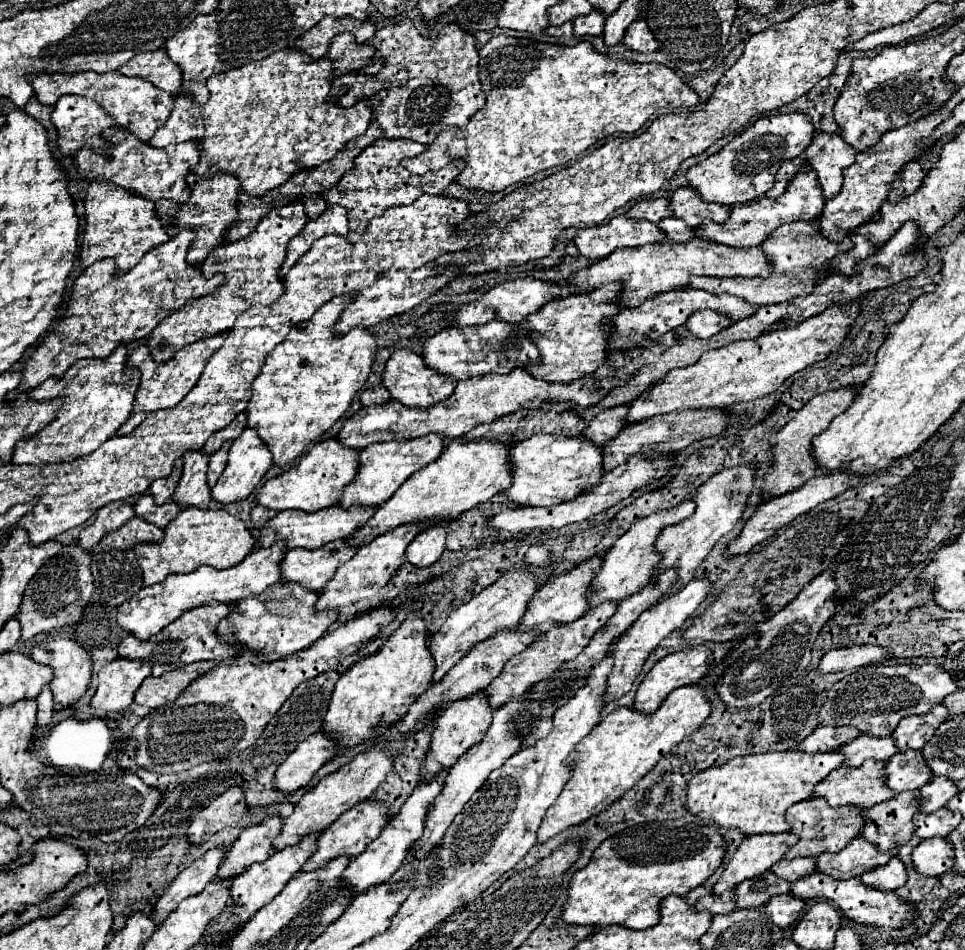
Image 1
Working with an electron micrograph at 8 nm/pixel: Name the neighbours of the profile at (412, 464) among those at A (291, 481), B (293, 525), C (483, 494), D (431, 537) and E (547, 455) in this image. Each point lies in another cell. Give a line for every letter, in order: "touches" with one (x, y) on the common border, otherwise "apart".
A: touches (352, 478)
B: touches (355, 506)
C: touches (411, 475)
D: apart
E: apart

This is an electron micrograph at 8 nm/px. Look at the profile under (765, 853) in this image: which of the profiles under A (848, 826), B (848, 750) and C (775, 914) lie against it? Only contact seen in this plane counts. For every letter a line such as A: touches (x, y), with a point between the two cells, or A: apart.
A: touches (794, 844)
B: apart
C: apart

